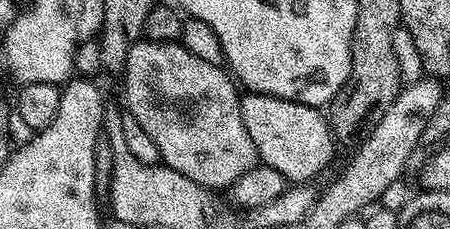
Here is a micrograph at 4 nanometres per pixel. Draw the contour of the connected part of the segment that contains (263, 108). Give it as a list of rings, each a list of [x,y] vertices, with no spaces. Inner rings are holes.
[[[245,92],[240,99],[242,123],[263,164],[274,167],[290,183],[312,183],[332,161],[334,138],[328,118],[317,106],[303,105],[265,93]]]

